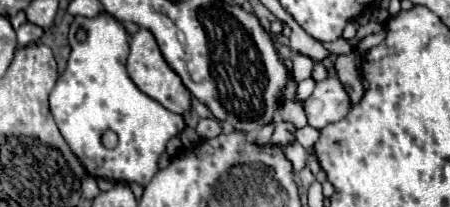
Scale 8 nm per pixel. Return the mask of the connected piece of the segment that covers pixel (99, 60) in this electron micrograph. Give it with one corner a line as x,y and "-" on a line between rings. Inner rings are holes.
77,16
71,24
69,44
71,56
67,70
49,96
51,114
65,142
71,146
89,176
147,186
157,172
157,162
165,152
167,142
185,128
183,116
163,108
157,100
149,98
133,84
125,68
127,32
113,16
-
79,28
87,34
83,42
75,38
-
105,130
113,130
119,136
117,146
111,150
103,146

